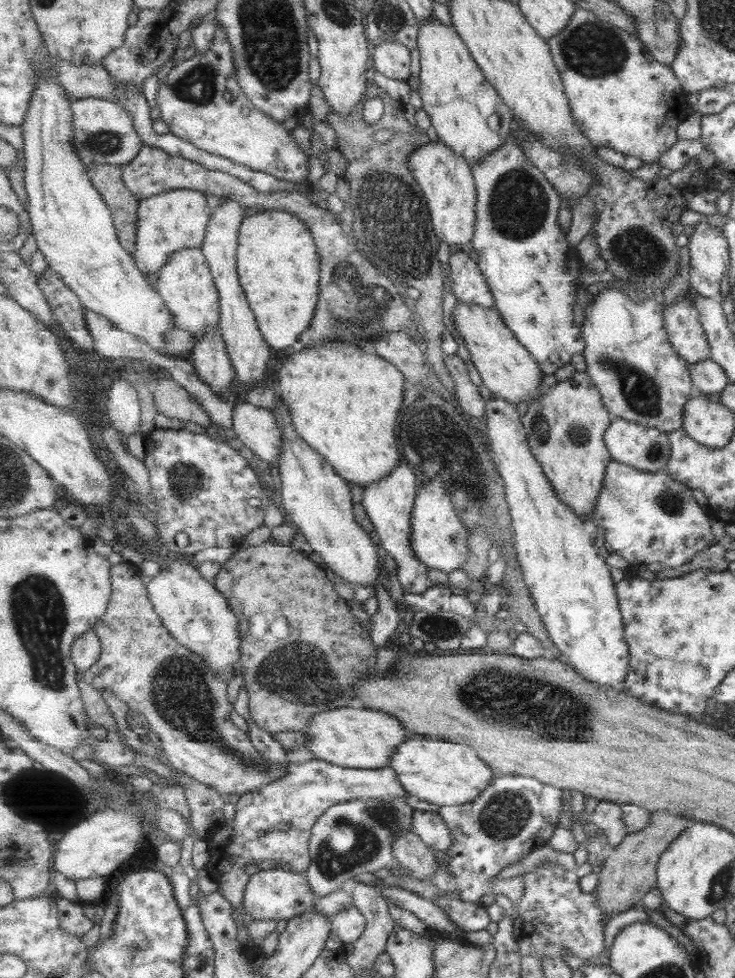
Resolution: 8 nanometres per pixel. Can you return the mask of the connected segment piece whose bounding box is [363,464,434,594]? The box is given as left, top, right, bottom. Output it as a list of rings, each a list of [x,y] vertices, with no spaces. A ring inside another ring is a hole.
[[[399,464],[388,478],[383,478],[382,481],[375,482],[365,489],[363,502],[377,528],[383,548],[398,564],[397,578],[402,583],[405,592],[412,592],[412,594],[425,594],[434,587],[434,580],[429,575],[429,566],[418,558],[413,547],[414,509],[421,487],[422,483],[418,482],[418,474],[410,466]]]

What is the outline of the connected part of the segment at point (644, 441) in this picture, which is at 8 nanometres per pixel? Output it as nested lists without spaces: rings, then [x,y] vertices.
[[[616,417],[609,432],[605,434],[605,441],[608,442],[610,452],[618,462],[650,472],[666,471],[669,468],[673,442],[669,432],[660,430],[658,427],[644,426],[642,423]]]

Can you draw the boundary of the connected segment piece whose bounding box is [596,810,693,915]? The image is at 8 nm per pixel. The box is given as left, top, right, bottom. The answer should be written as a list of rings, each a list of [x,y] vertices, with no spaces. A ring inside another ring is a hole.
[[[660,810],[653,813],[653,822],[645,831],[629,833],[624,843],[608,852],[596,887],[601,909],[607,914],[617,915],[641,905],[645,896],[658,887],[659,866],[663,855],[692,823],[691,818]]]

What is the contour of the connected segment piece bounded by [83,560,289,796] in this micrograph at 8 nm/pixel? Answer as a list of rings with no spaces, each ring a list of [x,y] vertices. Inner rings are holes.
[[[124,560],[113,566],[113,602],[109,613],[98,622],[96,632],[102,639],[103,654],[100,662],[84,673],[84,682],[92,684],[98,690],[111,691],[116,697],[126,702],[134,710],[143,712],[150,724],[150,729],[163,742],[169,759],[177,770],[183,770],[200,782],[218,789],[224,795],[253,792],[254,789],[272,785],[289,773],[289,763],[278,764],[268,760],[252,742],[249,732],[240,730],[232,720],[231,712],[235,705],[230,702],[228,688],[230,678],[221,678],[217,671],[189,647],[178,642],[177,638],[166,629],[166,624],[150,600],[146,582],[142,582],[136,564]]]

